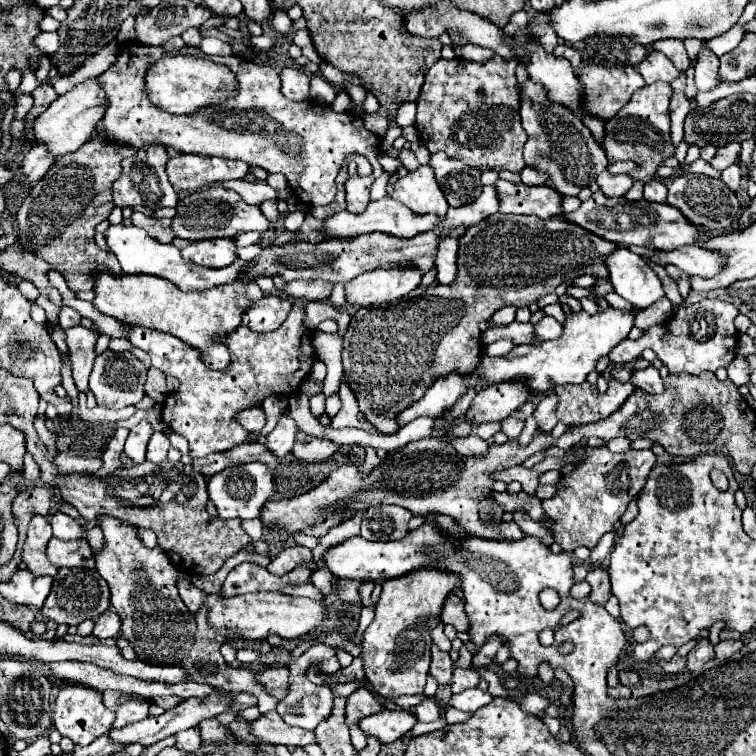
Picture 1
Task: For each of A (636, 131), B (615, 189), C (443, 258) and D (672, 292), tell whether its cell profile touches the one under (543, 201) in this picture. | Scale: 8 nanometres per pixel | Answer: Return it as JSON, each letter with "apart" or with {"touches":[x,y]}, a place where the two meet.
{"A":"apart","B":"apart","C":"apart","D":"apart"}

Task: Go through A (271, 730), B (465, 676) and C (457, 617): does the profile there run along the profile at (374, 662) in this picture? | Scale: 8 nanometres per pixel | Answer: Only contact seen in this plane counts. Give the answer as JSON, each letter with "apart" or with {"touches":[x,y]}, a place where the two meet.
{"A":"apart","B":"apart","C":{"touches":[443,604]}}

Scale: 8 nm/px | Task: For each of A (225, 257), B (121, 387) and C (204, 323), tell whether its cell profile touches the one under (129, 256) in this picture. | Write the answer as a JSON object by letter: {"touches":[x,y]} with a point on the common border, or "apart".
{"A":{"touches":[202,265]},"B":"apart","C":{"touches":[177,284]}}

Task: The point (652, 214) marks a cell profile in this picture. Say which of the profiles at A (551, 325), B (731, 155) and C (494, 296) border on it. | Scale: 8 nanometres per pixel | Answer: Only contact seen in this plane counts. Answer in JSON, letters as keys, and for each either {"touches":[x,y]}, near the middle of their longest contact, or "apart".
{"A":"apart","B":"apart","C":{"touches":[588,230]}}

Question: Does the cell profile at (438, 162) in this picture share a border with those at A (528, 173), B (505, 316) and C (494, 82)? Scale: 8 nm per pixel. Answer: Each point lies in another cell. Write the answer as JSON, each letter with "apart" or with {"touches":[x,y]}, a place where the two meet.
{"A":"apart","B":"apart","C":{"touches":[459,160]}}

